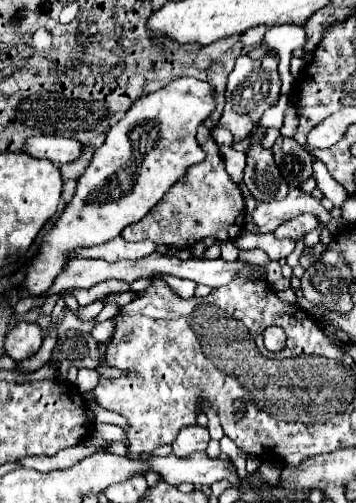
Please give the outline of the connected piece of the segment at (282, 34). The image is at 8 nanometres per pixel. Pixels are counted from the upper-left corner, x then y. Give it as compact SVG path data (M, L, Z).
M274 26L262 38L262 44L274 50L280 58L280 76L282 76L282 94L294 94L294 78L290 74L292 52L306 46L306 32L300 26Z

